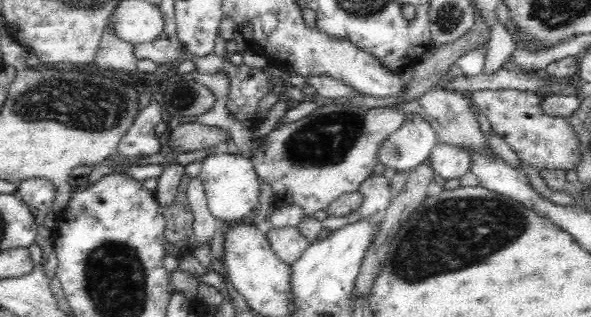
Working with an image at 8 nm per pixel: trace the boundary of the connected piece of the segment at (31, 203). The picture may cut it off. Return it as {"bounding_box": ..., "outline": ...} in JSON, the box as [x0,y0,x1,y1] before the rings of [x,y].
{"bounding_box":[16,178,55,211],"outline":[[[30,178],[17,186],[16,196],[33,211],[52,210],[55,201],[55,187],[42,178]]]}

